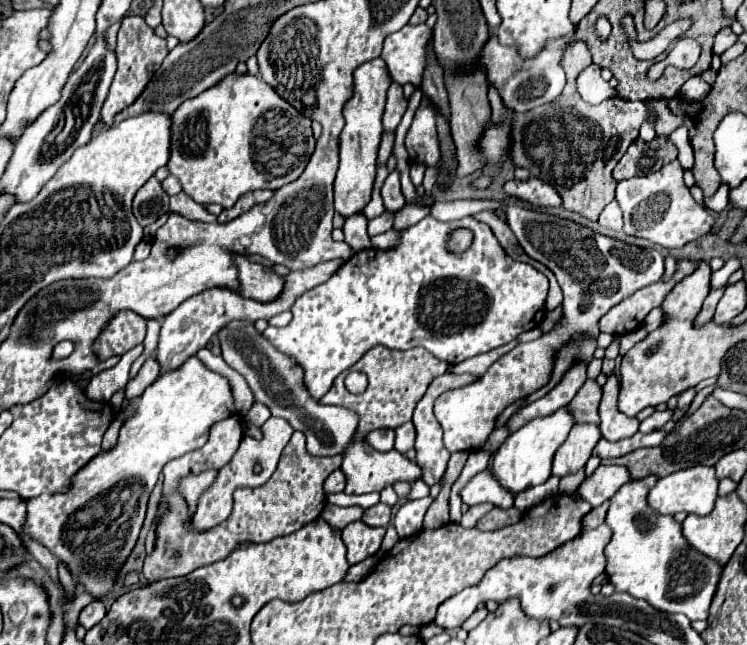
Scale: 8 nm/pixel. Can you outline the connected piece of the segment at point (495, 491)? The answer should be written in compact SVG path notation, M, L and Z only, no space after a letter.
M484 469L480 473L476 473L460 491L462 503L466 503L468 507L472 505L480 505L480 503L492 503L500 509L510 509L514 503L514 495L508 493L508 489L504 489L498 479L494 477L494 473L490 469Z

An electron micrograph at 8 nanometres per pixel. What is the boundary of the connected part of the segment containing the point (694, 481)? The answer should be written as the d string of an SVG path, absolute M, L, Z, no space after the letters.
M688 467L676 473L670 473L668 477L660 479L654 489L648 495L648 503L652 509L656 509L660 515L674 515L678 511L686 513L696 513L696 515L708 515L714 509L716 503L716 489L718 489L718 479L714 467Z

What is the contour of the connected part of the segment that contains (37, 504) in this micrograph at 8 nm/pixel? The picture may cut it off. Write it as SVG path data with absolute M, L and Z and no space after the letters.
M190 357L180 369L160 375L160 379L144 391L144 395L138 401L136 415L122 425L116 447L92 459L80 471L80 475L72 479L72 489L68 489L68 493L40 495L40 497L34 497L32 501L26 501L28 521L24 529L28 529L28 533L32 533L36 541L52 549L52 553L68 565L72 577L94 599L110 593L114 587L116 573L120 571L122 563L128 559L130 551L136 545L136 539L146 515L148 495L158 481L162 467L168 461L182 457L188 451L200 449L208 439L210 427L218 421L228 419L230 415L236 415L236 407L234 407L234 397L232 397L228 379L222 377L220 373L210 371L198 357Z

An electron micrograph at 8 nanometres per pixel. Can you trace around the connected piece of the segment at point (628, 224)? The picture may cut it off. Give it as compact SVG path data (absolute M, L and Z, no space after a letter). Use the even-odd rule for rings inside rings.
M678 159L664 165L656 173L630 177L618 183L616 201L624 211L624 231L634 237L650 239L662 247L684 247L688 241L694 241L702 235L712 233L714 217L698 205L682 179L682 165ZM650 197L652 197L652 213L650 213Z

